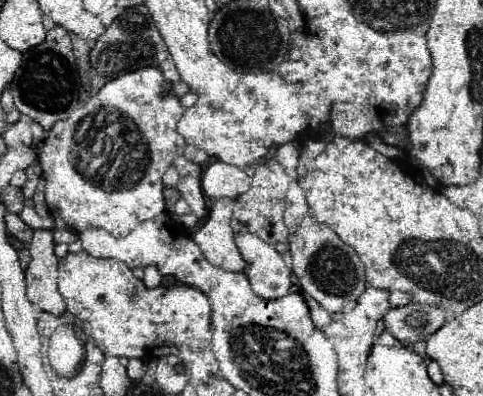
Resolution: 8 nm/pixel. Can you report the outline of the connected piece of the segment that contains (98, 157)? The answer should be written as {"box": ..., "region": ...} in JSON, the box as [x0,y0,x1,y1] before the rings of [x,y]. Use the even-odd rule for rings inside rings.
{"box":[38,68,186,236],"region":[[[156,68],[128,72],[104,84],[88,104],[54,124],[38,150],[38,164],[46,180],[44,200],[50,214],[62,218],[76,232],[104,228],[114,236],[126,236],[136,224],[152,220],[164,210],[162,176],[186,148],[186,142],[176,132],[176,122],[184,110],[176,98],[164,94],[164,88],[166,80]]]}

